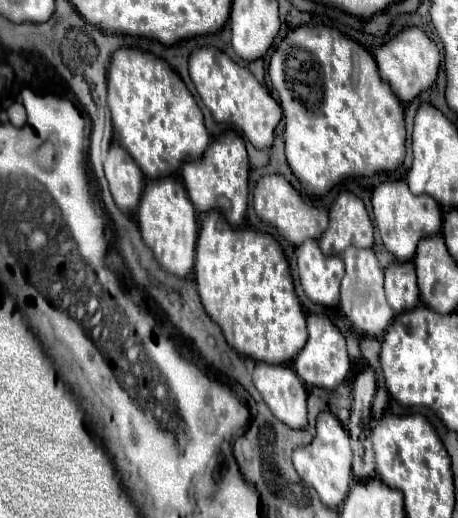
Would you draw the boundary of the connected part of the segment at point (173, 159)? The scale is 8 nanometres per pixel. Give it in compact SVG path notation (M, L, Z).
M118 48L112 54L112 64L108 70L108 108L112 114L116 142L128 150L128 154L136 160L144 176L152 180L176 176L184 160L200 160L200 156L204 156L210 144L210 136L204 128L202 110L198 108L194 96L186 90L180 76L164 60L156 58L150 52L136 48Z

